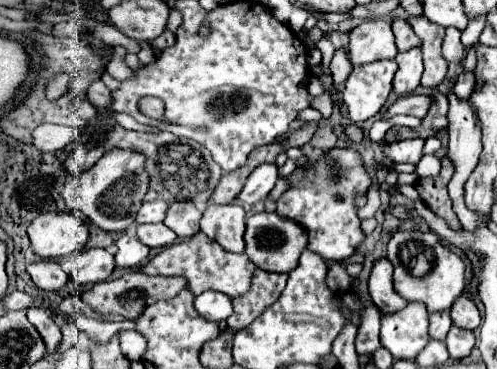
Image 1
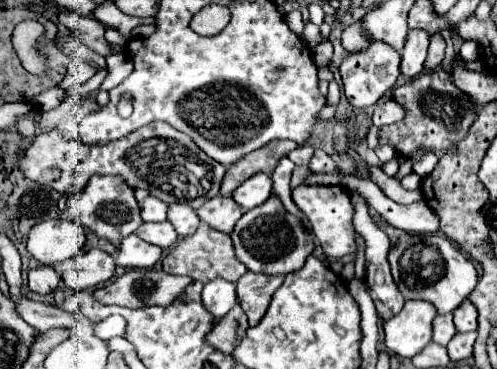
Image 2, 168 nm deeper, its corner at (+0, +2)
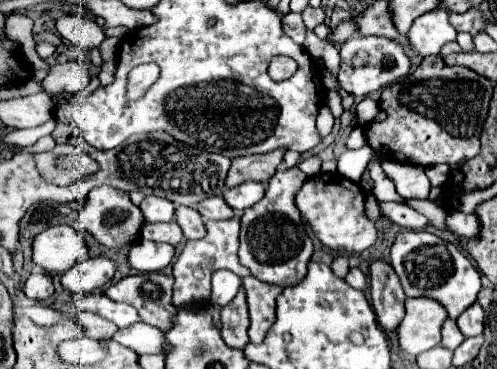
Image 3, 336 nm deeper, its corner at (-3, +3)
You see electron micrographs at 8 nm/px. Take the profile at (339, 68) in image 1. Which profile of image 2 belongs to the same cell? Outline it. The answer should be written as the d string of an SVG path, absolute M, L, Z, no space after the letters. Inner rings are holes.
M360 21L348 25L344 31L342 31L342 45L346 47L348 53L356 53L356 51L362 51L370 45L370 37L364 33L364 27L360 25Z

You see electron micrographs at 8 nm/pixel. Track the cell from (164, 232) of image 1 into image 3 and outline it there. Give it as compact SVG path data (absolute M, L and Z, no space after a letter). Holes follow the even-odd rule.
M167 222L167 224L143 224L141 236L153 242L167 242L171 246L177 246L183 238L181 228L177 222Z

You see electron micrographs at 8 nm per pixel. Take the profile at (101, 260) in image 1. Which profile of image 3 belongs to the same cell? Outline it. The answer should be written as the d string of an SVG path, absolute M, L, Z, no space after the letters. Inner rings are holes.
M95 256L77 262L71 270L67 270L61 276L61 284L63 288L75 294L89 294L95 288L109 284L113 274L115 274L115 262L109 260L107 256Z

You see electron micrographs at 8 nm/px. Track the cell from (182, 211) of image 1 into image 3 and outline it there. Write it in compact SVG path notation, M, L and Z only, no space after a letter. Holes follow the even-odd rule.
M179 206L179 208L175 210L175 222L181 226L183 236L185 236L187 240L197 240L197 238L203 238L203 236L205 236L203 218L201 218L201 214L199 214L195 208Z

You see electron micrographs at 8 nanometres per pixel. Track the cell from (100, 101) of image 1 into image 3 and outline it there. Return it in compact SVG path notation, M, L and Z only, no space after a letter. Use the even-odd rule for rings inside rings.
M65 62L65 64L55 64L47 78L43 80L43 88L47 94L55 96L59 92L79 92L83 90L91 80L89 70L79 64L79 62Z

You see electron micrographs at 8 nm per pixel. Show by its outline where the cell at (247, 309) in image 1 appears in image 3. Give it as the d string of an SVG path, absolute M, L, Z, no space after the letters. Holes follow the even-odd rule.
M255 276L243 278L243 288L247 294L249 316L251 316L249 338L253 344L259 344L265 338L271 324L275 322L275 298L281 294L283 288L261 282Z

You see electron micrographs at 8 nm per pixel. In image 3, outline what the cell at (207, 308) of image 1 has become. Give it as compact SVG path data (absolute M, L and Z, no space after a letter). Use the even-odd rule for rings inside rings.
M217 270L213 272L213 280L211 280L213 292L211 292L211 302L219 304L219 306L227 306L235 294L241 288L241 278L235 276L233 272L227 270Z

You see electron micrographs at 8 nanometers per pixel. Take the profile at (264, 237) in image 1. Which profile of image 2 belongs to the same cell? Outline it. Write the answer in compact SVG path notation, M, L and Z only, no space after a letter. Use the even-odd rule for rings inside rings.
M272 193L264 205L246 211L240 221L236 223L236 229L232 231L232 243L238 261L242 261L248 271L252 273L264 273L264 275L288 275L296 273L304 267L306 257L314 251L314 241L308 229L302 225L300 219L290 215L282 201Z

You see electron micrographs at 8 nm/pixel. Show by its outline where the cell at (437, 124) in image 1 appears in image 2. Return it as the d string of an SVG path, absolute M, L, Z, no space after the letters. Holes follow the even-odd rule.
M436 69L432 73L420 73L412 81L396 87L392 91L392 99L404 107L406 115L402 121L380 127L378 129L378 143L392 145L400 155L410 157L418 149L428 151L450 151L468 135L470 125L474 123L478 109L452 85L452 71Z

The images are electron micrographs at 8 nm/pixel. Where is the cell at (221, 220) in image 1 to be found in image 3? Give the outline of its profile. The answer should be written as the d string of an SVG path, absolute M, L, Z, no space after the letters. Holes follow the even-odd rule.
M219 196L215 198L207 198L201 204L197 204L197 210L201 212L201 216L205 220L229 220L231 216L235 216L233 208L225 204L225 200Z

